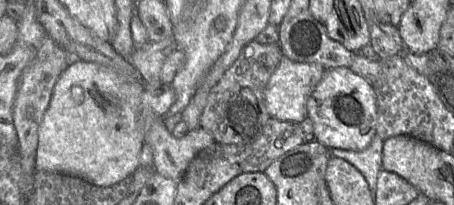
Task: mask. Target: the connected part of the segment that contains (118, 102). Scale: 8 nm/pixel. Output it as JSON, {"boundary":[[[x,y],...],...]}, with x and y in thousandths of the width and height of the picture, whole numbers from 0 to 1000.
{"boundary":[[[167,298],[130,371],[108,517],[86,629],[77,771],[79,829],[134,839],[178,863],[211,907],[244,907],[286,859],[308,805],[317,649],[304,610],[308,532],[330,527],[346,566],[361,566],[385,493],[374,420],[319,429],[315,410],[284,410],[256,351],[214,307]]]}

